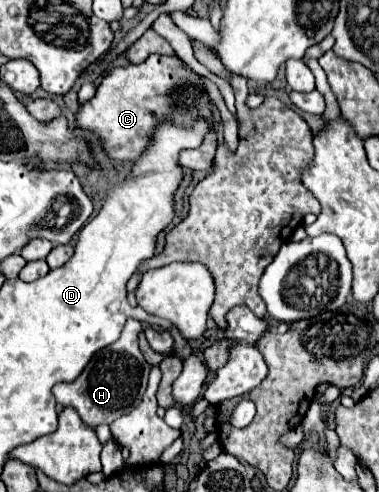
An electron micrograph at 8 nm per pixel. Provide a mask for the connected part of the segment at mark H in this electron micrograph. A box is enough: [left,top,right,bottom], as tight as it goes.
[53,318,151,428]

